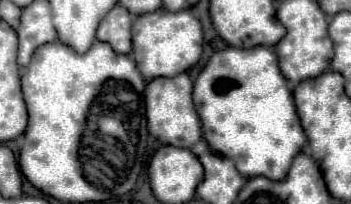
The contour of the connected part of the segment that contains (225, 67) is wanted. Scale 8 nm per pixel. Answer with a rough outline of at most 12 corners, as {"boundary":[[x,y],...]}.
{"boundary":[[273,48],[217,50],[193,104],[215,154],[285,180],[307,142]]}

